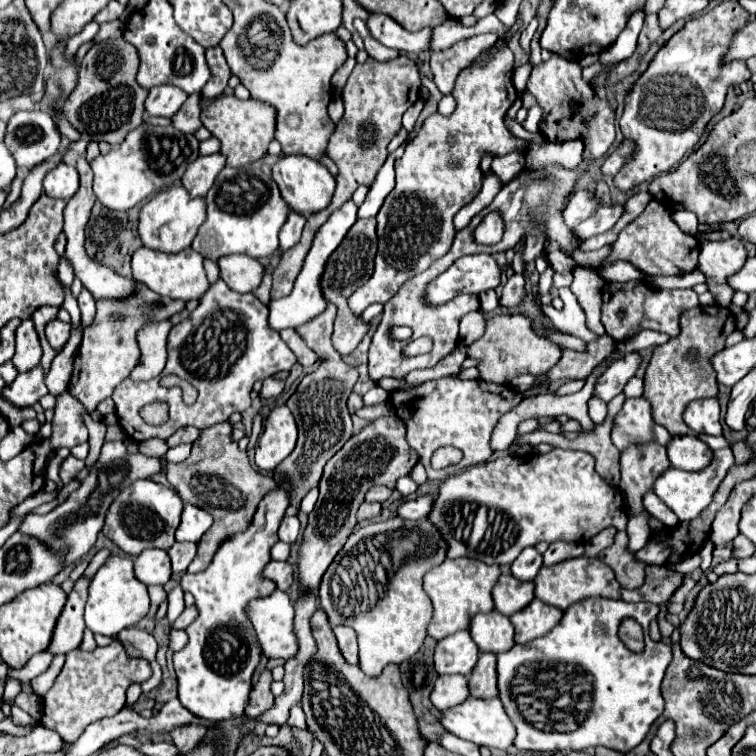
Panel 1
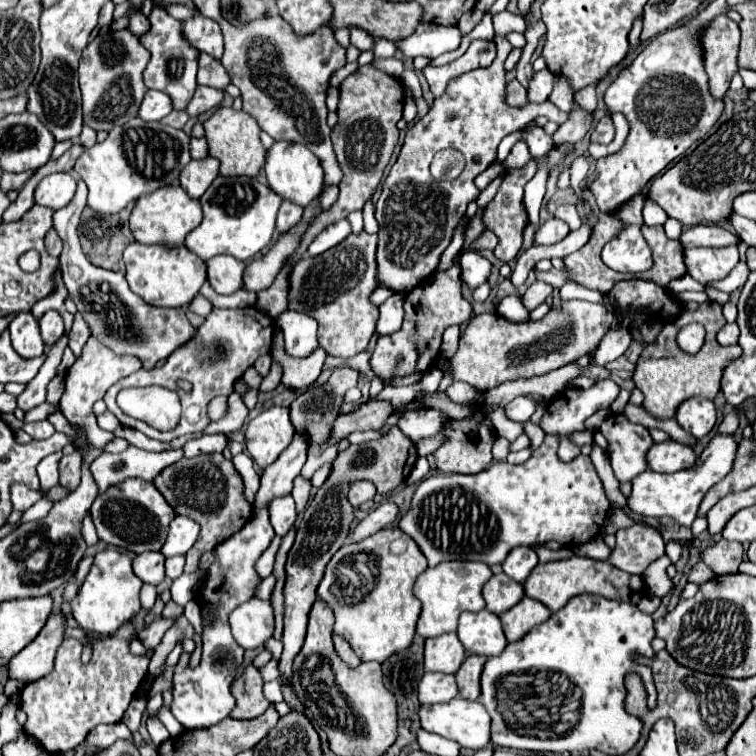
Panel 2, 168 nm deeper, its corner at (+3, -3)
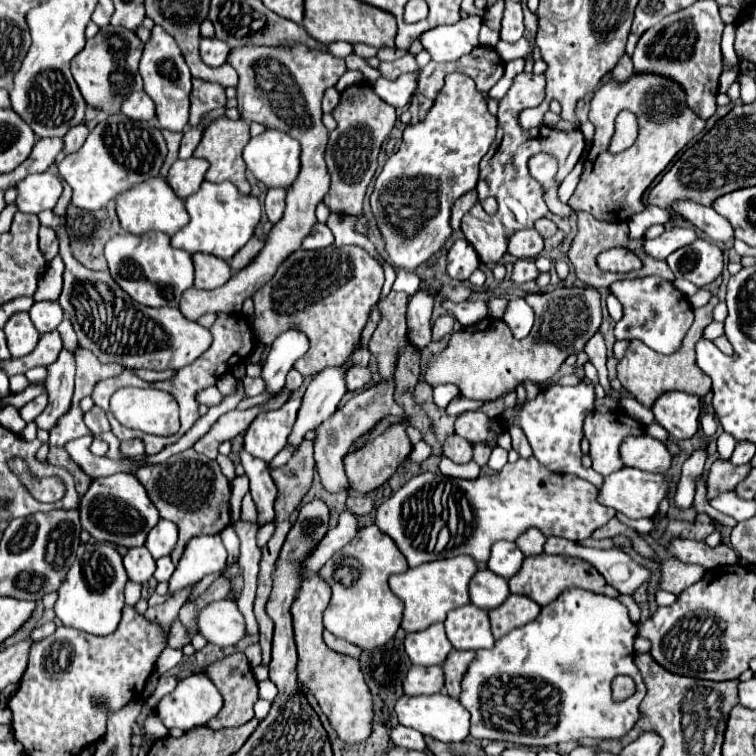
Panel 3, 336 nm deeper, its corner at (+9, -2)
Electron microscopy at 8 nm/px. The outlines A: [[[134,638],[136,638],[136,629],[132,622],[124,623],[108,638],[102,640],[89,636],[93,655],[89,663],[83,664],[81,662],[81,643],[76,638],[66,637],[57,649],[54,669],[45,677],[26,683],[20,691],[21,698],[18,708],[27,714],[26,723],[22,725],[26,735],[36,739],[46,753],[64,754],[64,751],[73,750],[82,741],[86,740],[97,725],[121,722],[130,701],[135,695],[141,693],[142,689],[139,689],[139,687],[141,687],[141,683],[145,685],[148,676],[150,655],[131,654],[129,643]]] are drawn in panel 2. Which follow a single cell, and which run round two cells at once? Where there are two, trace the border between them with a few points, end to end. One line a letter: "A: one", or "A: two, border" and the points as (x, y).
A: one

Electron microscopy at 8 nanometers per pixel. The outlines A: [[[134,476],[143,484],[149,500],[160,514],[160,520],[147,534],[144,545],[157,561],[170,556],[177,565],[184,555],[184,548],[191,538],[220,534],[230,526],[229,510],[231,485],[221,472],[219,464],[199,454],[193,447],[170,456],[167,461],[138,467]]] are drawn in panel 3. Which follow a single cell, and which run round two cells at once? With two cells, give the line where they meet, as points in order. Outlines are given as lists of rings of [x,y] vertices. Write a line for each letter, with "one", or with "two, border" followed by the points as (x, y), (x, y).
A: two, border (160, 519), (168, 519), (177, 527), (177, 538), (170, 555)

